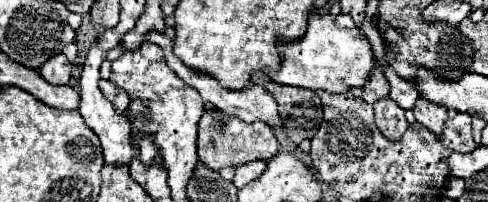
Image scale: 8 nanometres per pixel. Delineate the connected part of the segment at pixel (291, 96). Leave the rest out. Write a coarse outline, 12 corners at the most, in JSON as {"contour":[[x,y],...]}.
{"contour":[[254,72],[278,102],[284,134],[300,144],[322,122],[322,104],[314,90],[278,86]]}

